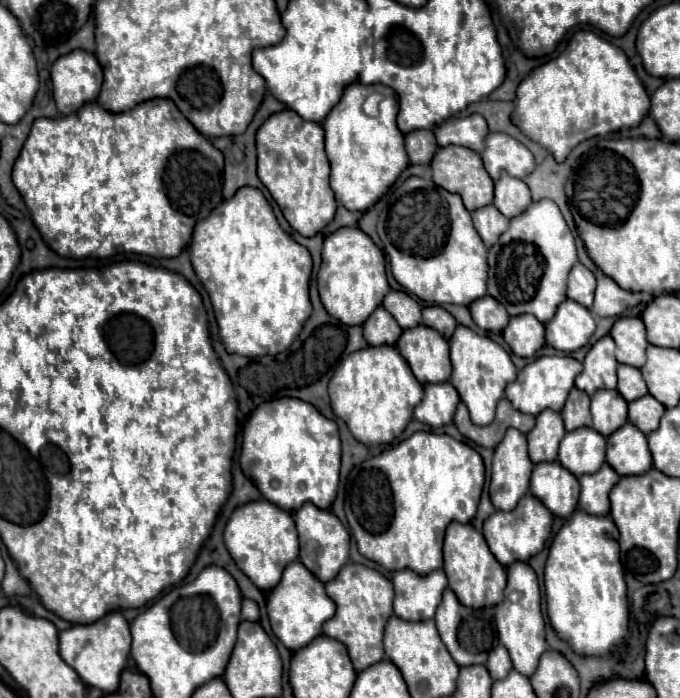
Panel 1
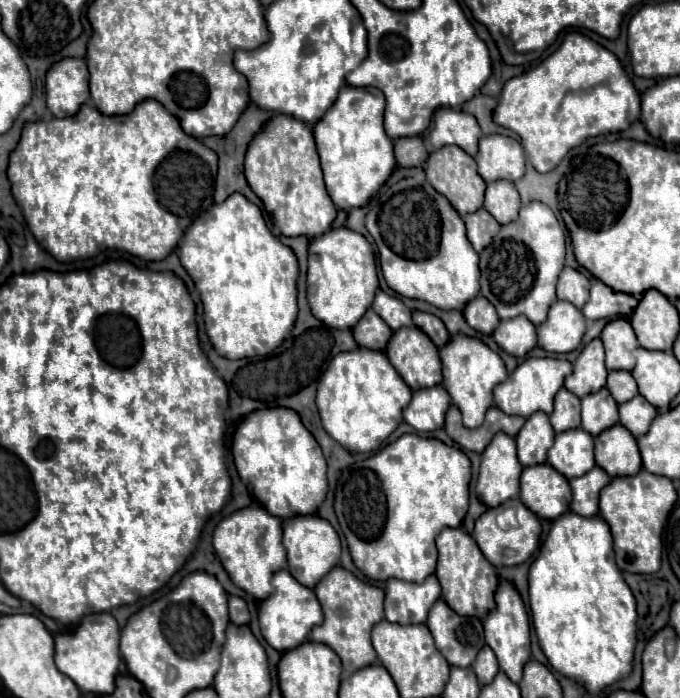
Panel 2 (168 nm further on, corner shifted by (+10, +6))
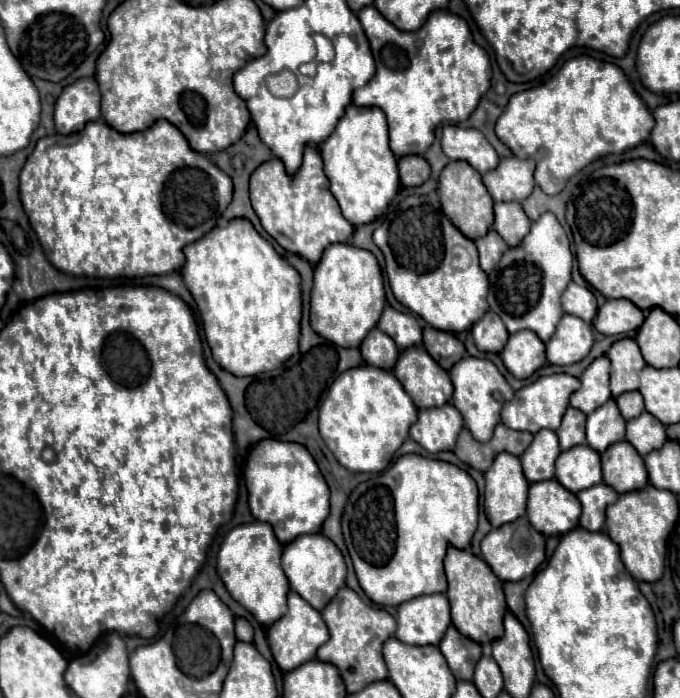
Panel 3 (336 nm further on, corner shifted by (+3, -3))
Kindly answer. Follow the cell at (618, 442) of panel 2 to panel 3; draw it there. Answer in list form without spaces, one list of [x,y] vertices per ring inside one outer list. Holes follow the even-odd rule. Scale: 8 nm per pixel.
[[[619,441],[601,453],[603,483],[611,485],[617,493],[643,489],[647,485],[647,469],[643,457],[635,453],[629,441]]]

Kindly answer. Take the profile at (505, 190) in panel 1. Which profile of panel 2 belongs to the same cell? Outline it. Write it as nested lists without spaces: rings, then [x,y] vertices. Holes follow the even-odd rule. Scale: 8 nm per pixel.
[[[496,180],[486,188],[484,208],[496,218],[498,224],[510,224],[520,210],[520,194],[508,180]]]

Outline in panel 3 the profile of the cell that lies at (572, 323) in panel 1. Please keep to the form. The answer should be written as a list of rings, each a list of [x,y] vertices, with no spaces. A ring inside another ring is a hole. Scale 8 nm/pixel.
[[[565,313],[557,331],[547,343],[547,361],[553,365],[571,365],[581,361],[593,345],[591,325],[583,319]]]

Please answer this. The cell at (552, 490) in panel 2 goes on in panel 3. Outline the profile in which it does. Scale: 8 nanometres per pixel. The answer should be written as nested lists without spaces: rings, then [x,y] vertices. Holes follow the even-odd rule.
[[[557,479],[549,481],[537,481],[529,487],[529,501],[527,501],[527,517],[535,529],[543,535],[565,535],[567,531],[575,529],[579,525],[579,513],[581,505],[575,493],[559,485]]]

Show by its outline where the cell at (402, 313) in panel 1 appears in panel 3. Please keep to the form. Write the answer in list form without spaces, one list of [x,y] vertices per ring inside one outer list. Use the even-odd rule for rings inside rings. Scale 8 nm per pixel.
[[[385,305],[377,327],[383,329],[399,349],[421,345],[421,323],[411,313],[401,313],[391,305]]]

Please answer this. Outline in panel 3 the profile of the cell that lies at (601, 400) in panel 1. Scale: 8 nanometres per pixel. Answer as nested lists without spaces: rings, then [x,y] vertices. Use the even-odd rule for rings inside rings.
[[[609,399],[591,415],[587,415],[587,443],[603,453],[609,445],[625,439],[625,419],[619,413],[615,399]]]

